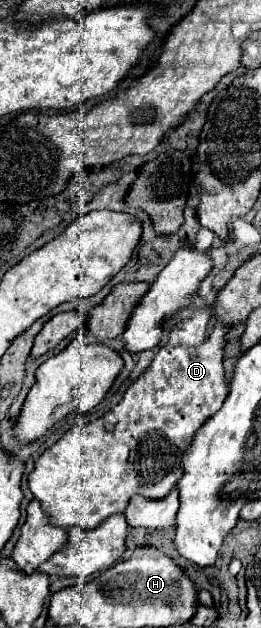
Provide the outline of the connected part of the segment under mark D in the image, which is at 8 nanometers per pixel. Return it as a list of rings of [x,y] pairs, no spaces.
[[[211,307],[207,309],[201,309],[193,315],[193,319],[187,319],[187,321],[181,321],[169,335],[169,343],[165,347],[159,349],[159,353],[155,355],[151,367],[125,391],[123,395],[123,401],[111,409],[109,413],[105,413],[103,417],[87,423],[87,425],[81,425],[81,427],[73,427],[71,431],[67,431],[55,445],[51,445],[49,449],[45,449],[41,453],[41,457],[35,461],[35,469],[33,469],[33,481],[31,481],[31,473],[29,473],[29,489],[33,493],[35,499],[41,501],[41,507],[45,509],[45,513],[49,515],[49,523],[55,525],[55,527],[63,527],[63,529],[69,529],[69,527],[81,527],[81,529],[95,529],[101,521],[105,521],[109,515],[115,515],[115,513],[123,513],[125,511],[125,505],[129,501],[131,495],[135,493],[141,493],[143,497],[149,497],[149,499],[161,499],[165,497],[177,483],[177,479],[181,477],[181,457],[185,453],[185,449],[191,445],[195,433],[201,429],[201,425],[215,413],[219,411],[219,407],[223,405],[225,401],[225,395],[227,395],[227,383],[225,383],[225,369],[223,369],[223,337],[225,337],[225,331],[227,327],[217,323],[213,333],[207,337],[207,323],[209,323],[209,317],[213,315]]]

